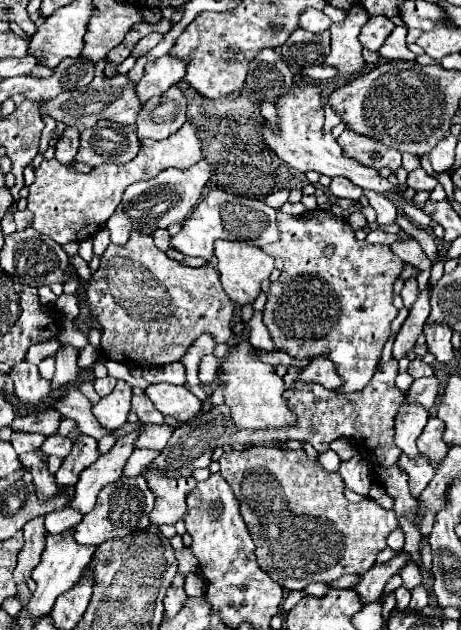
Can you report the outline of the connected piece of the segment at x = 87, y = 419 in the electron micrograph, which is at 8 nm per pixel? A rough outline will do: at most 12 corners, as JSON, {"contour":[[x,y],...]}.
{"contour":[[71,386],[53,406],[73,418],[81,434],[103,438],[91,402]]}

